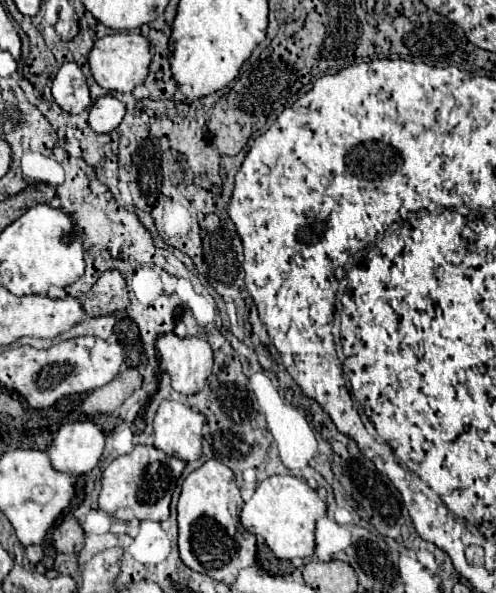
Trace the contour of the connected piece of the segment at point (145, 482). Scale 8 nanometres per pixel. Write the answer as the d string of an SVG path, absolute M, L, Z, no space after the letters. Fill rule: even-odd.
M137 445L129 455L121 455L117 459L113 459L109 463L109 467L103 471L103 479L101 479L101 495L99 495L99 507L105 511L105 513L111 513L113 517L117 519L123 519L123 521L131 521L131 519L151 519L151 521L165 521L169 517L169 503L171 503L171 495L175 491L175 485L177 485L177 479L181 477L185 469L185 461L177 459L177 457L171 457L163 451L159 451L157 447L153 445Z

